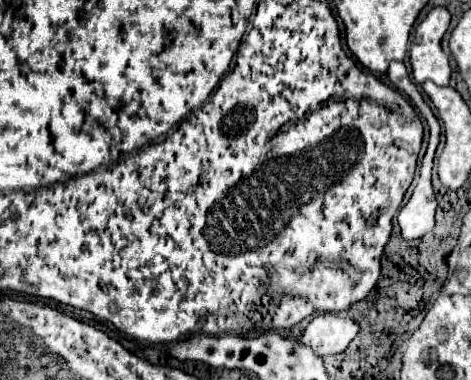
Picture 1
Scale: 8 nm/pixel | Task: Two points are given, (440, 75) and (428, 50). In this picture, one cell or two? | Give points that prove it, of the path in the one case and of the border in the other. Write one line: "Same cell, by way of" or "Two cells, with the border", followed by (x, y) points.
Same cell, by way of (427, 67)

